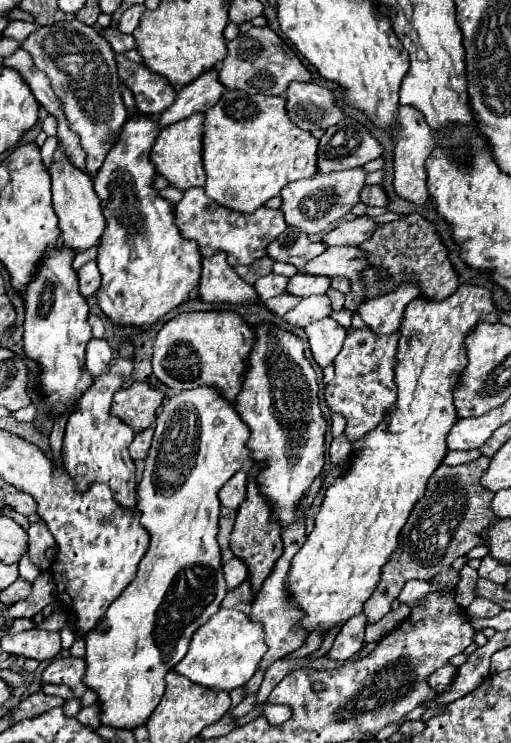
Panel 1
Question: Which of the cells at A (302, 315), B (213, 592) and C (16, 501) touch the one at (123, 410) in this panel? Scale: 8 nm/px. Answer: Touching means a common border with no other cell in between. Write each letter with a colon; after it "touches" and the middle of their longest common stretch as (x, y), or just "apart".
A: apart
B: touches (159, 409)
C: apart

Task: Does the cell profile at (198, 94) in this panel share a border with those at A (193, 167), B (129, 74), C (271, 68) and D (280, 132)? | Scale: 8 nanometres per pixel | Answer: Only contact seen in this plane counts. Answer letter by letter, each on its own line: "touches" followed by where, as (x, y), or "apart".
A: touches (183, 119)
B: touches (170, 105)
C: touches (219, 79)
D: touches (216, 101)

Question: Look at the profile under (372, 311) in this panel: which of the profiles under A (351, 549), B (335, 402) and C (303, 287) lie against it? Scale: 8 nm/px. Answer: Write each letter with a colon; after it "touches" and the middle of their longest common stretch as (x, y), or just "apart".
A: touches (405, 310)
B: touches (378, 333)
C: apart

